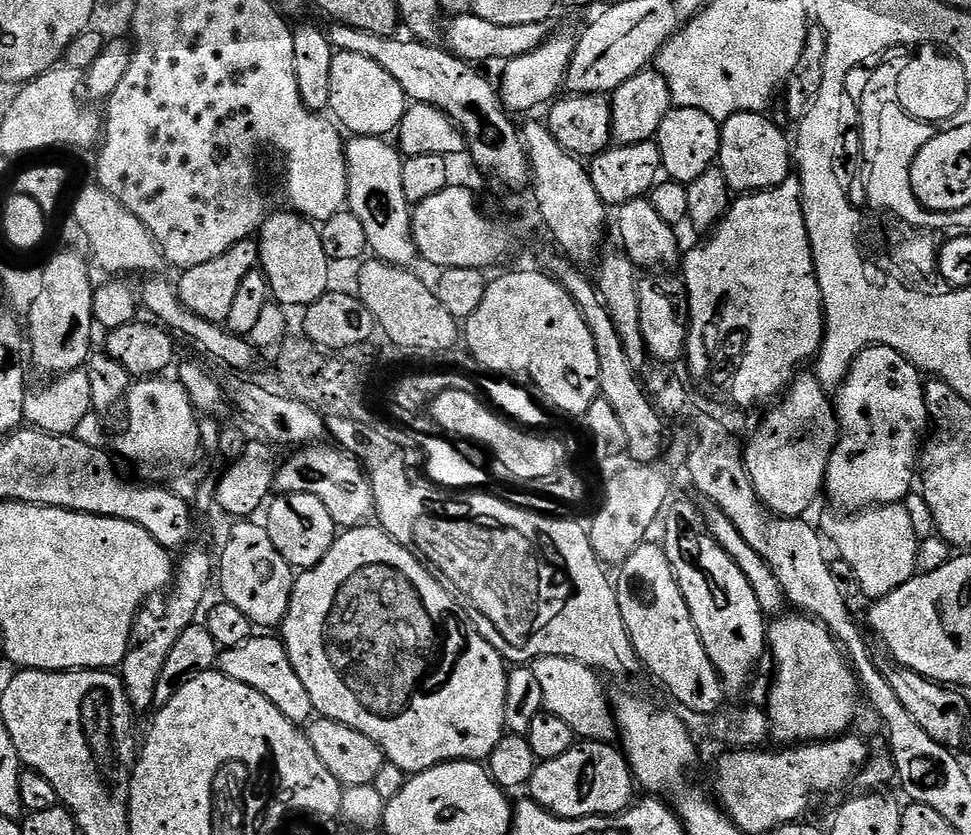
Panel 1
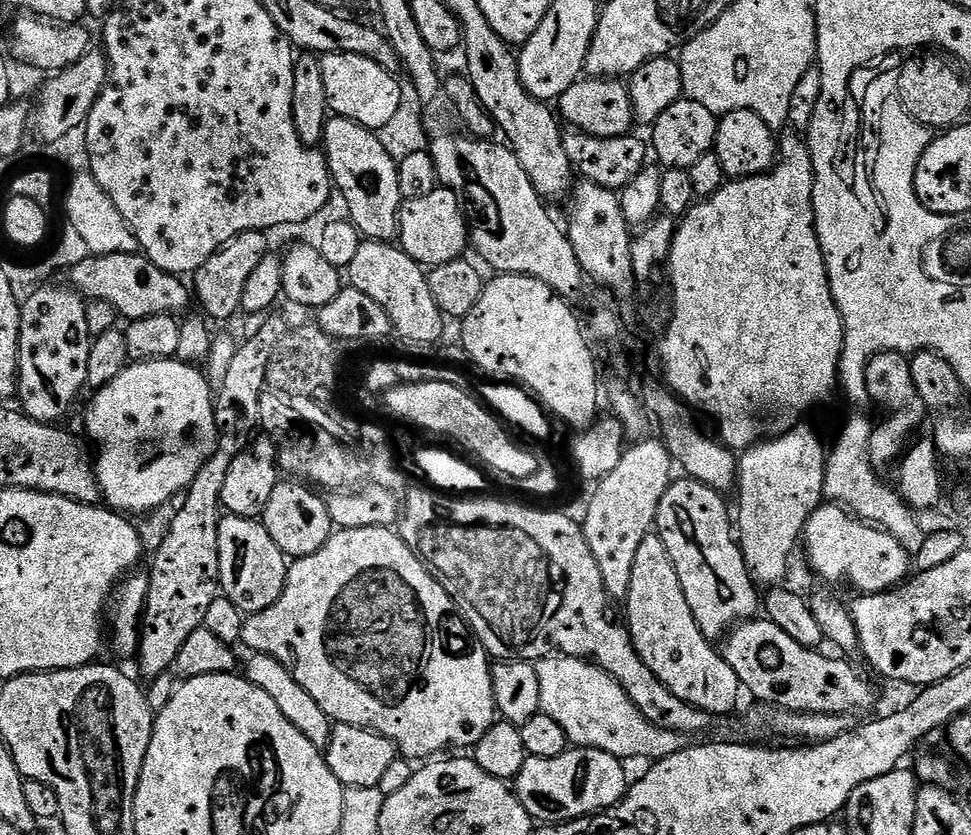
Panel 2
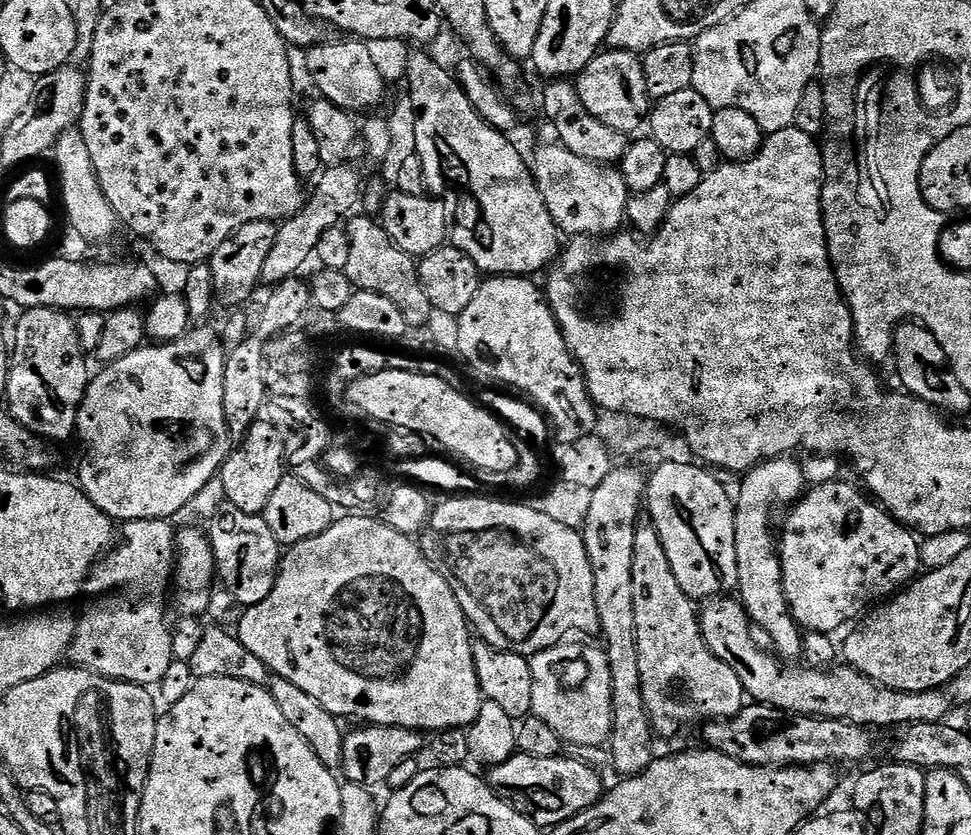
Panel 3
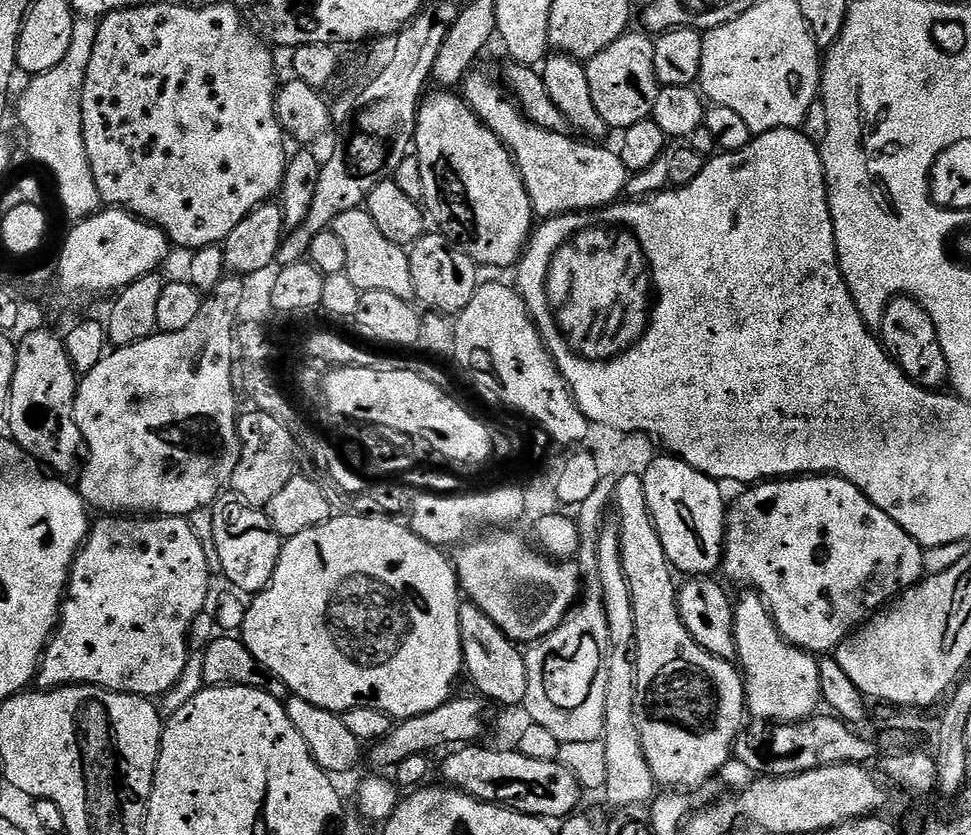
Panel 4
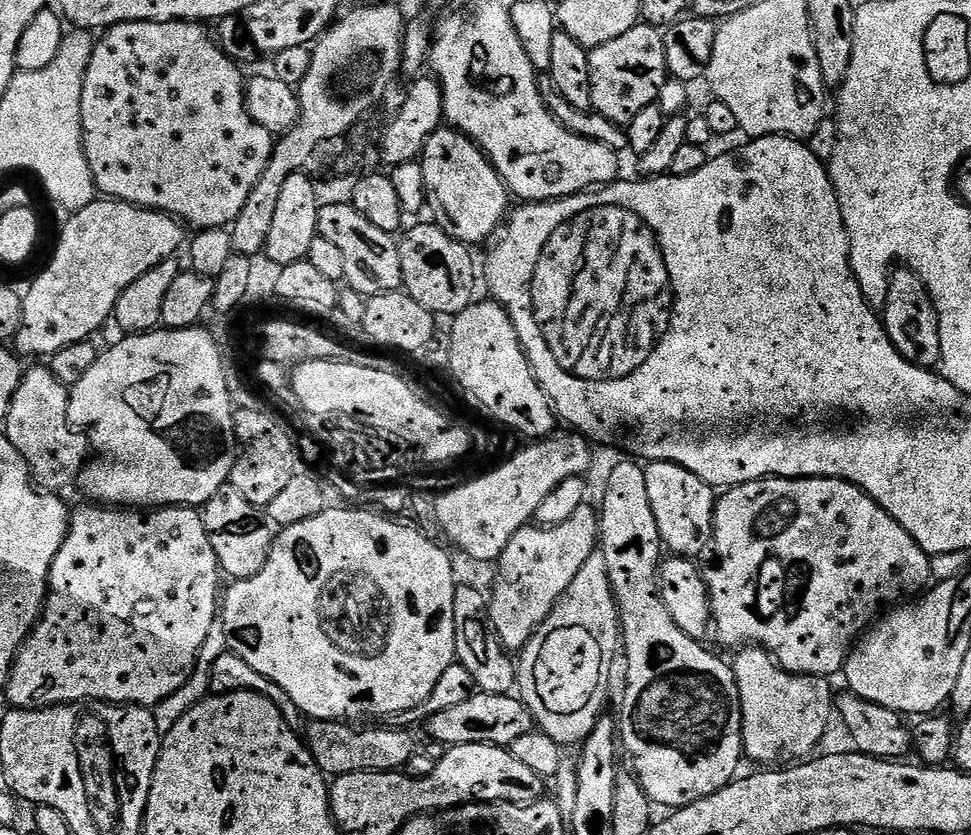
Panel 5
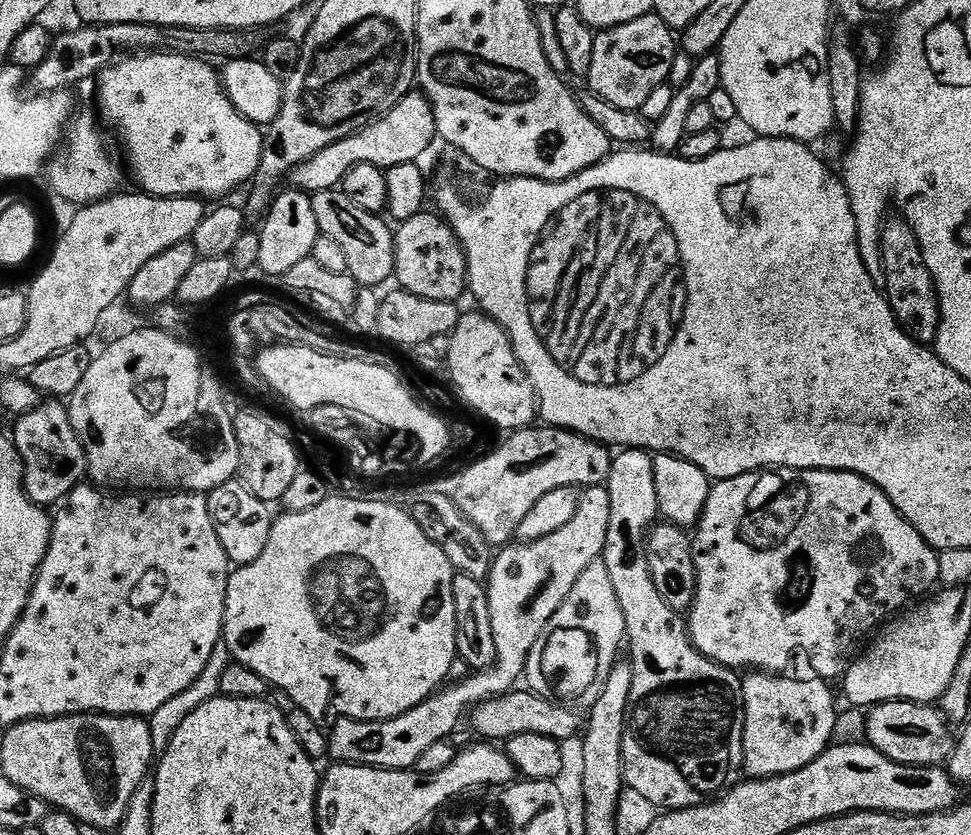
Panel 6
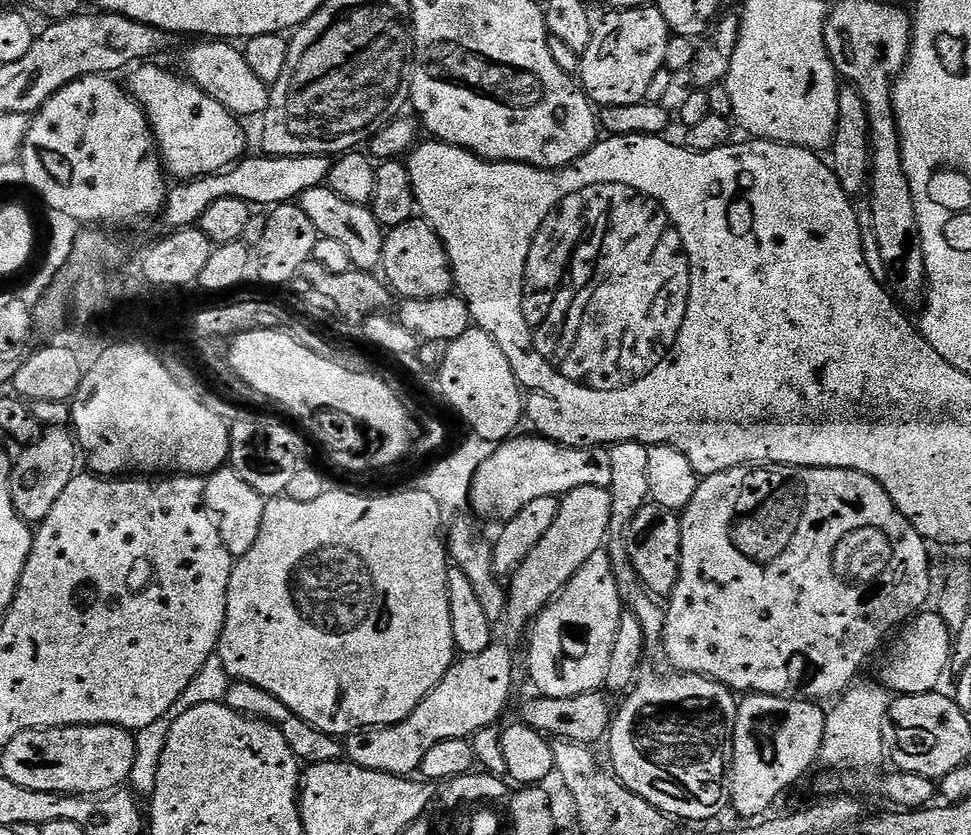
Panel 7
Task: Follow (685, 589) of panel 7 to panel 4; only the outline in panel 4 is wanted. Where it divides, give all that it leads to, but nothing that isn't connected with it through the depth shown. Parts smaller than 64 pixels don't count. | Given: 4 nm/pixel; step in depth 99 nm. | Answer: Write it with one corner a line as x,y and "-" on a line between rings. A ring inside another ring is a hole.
805,474
799,478
777,478
757,483
741,492
744,493
733,504
731,501
726,512
722,572
725,572
734,583
741,584
739,586
741,589
759,592
768,606
768,611
776,619
776,624
780,627
780,633
783,634
784,639
798,648
803,648
805,652
835,653
836,647
846,637
851,636
865,620
895,600
903,593
904,589
912,588
920,583
925,575
923,566
925,549
921,548
920,543
914,538
910,538
910,534
906,534
906,530
902,530
902,526
898,526
898,522
894,522
894,518
890,518
890,514
878,510
878,506
874,506
874,502
870,502
870,498
866,498
866,494
862,490
858,490
858,486
854,486
839,474

